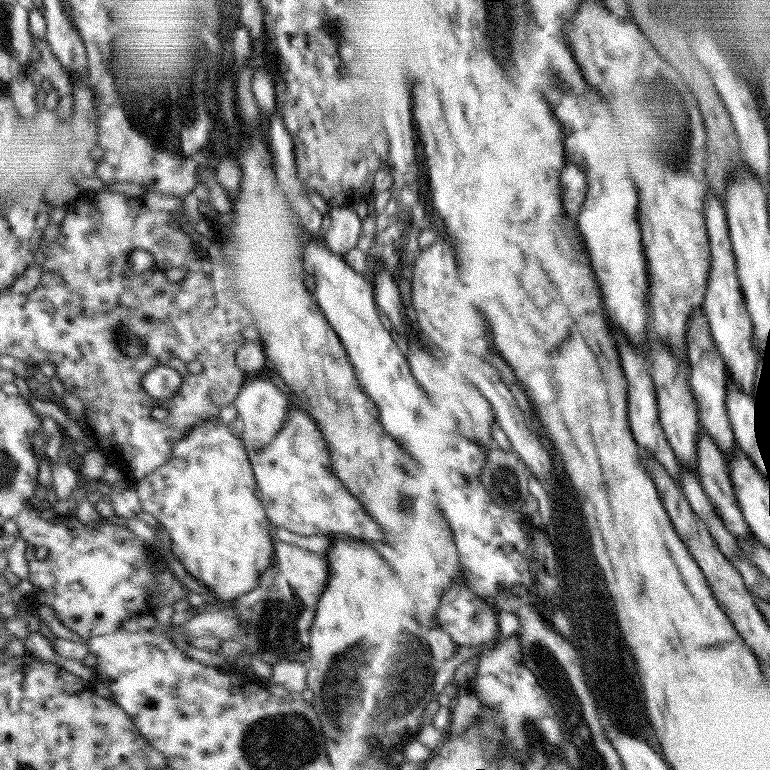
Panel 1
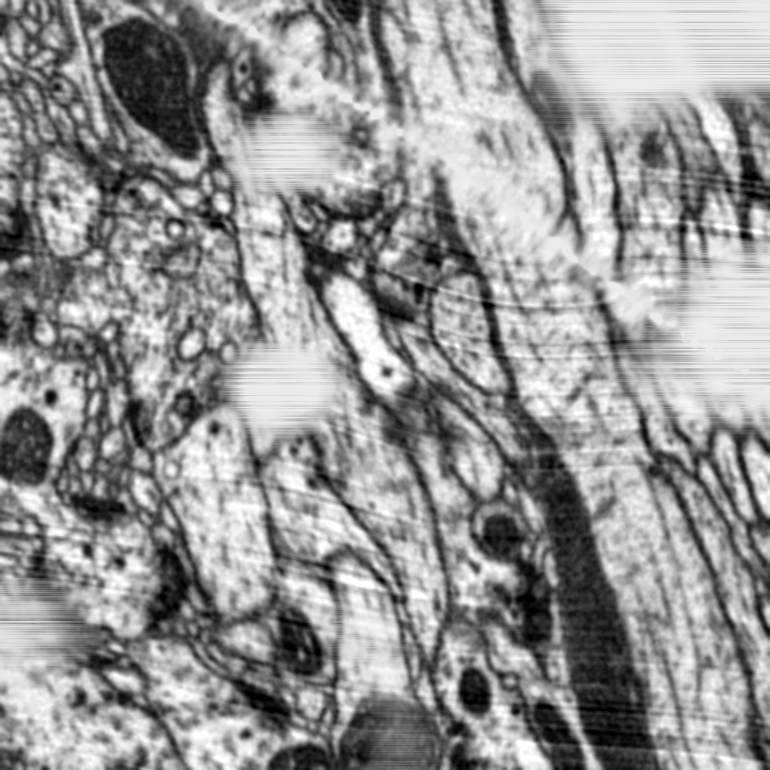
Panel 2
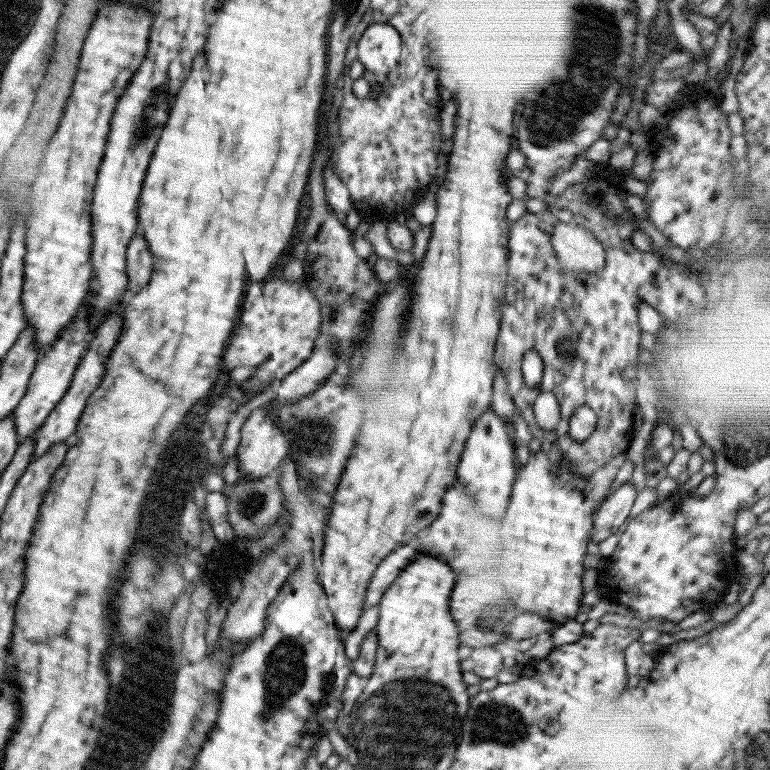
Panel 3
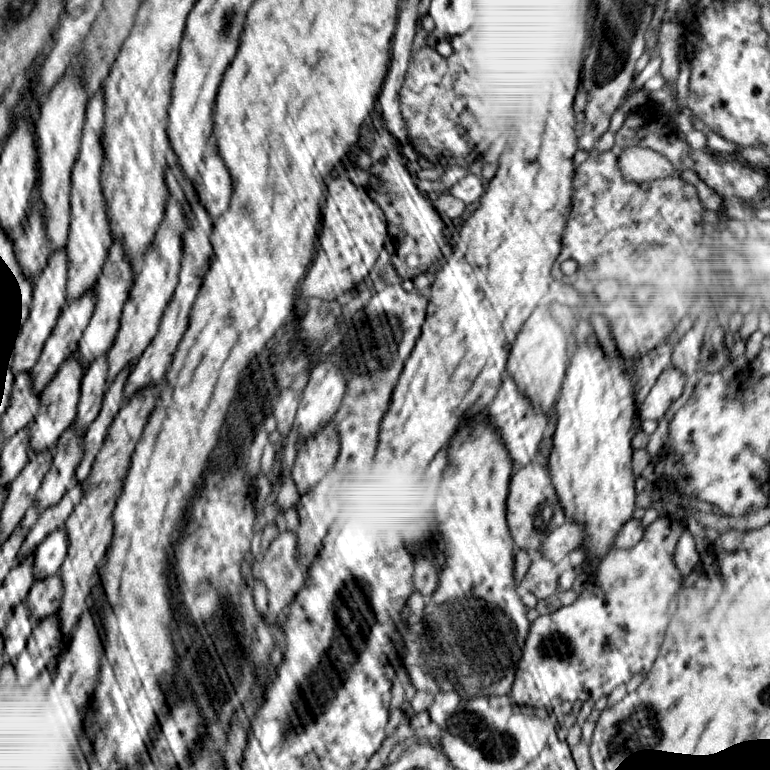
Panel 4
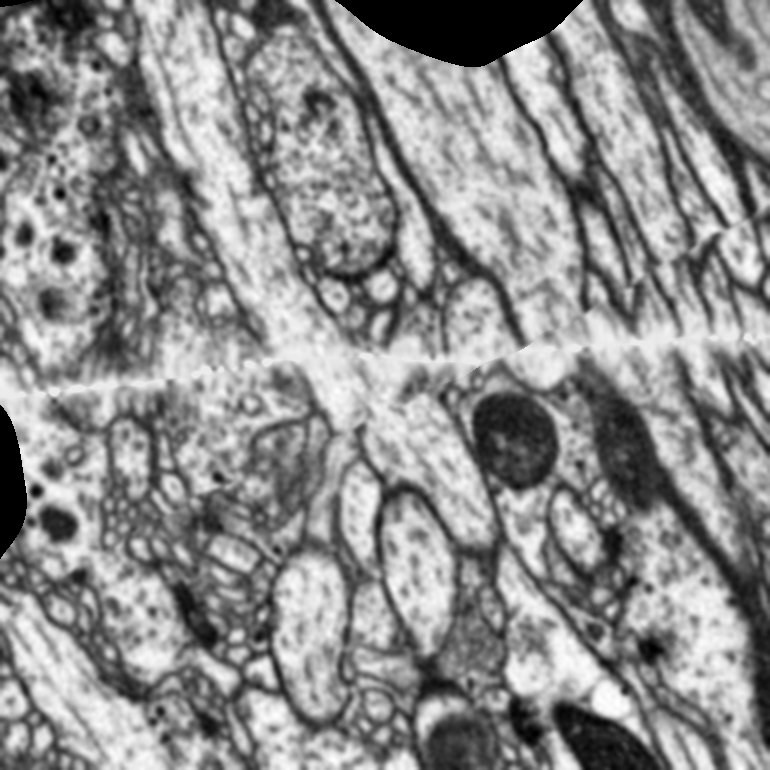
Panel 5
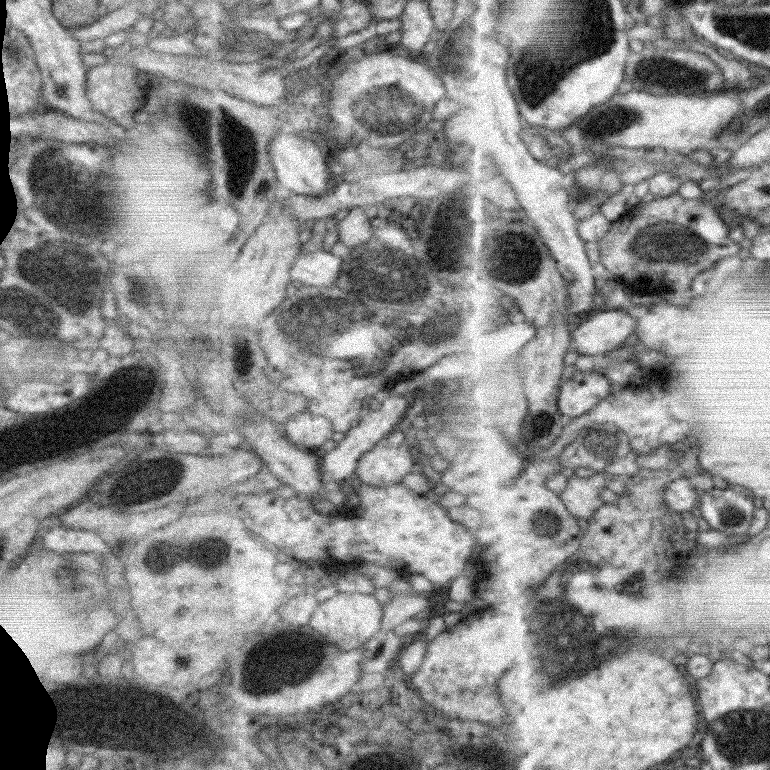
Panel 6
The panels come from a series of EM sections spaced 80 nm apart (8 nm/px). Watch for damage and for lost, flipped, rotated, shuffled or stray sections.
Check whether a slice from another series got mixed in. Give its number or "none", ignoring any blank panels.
6

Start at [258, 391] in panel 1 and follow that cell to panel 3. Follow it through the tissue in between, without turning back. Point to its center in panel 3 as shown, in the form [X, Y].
[487, 472]

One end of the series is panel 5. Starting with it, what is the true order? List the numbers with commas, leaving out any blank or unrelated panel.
5, 4, 3, 2, 1

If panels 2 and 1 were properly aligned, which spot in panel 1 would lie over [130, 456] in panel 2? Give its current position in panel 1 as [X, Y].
[114, 480]

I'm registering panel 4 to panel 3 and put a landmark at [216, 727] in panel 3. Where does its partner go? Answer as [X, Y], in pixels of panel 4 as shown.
[294, 671]

